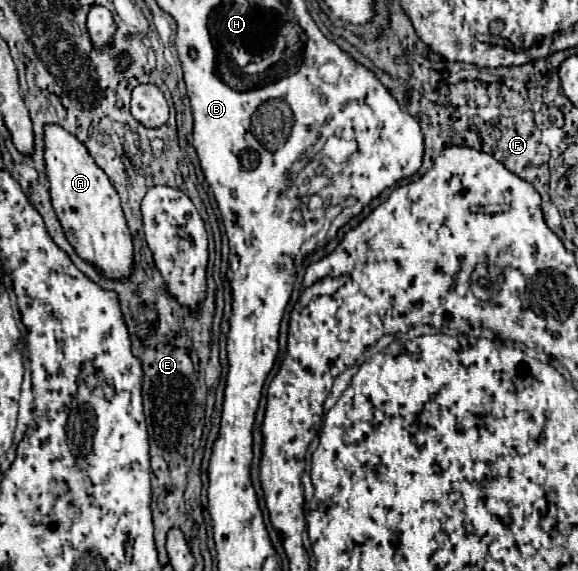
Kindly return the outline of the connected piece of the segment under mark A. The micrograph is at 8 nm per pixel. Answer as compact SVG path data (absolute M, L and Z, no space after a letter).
M44 128L44 142L52 206L62 224L66 240L74 246L76 254L96 266L102 276L114 282L128 280L134 272L134 248L124 212L120 208L120 198L112 182L88 156L84 144L80 144L72 134L64 132L64 128Z

